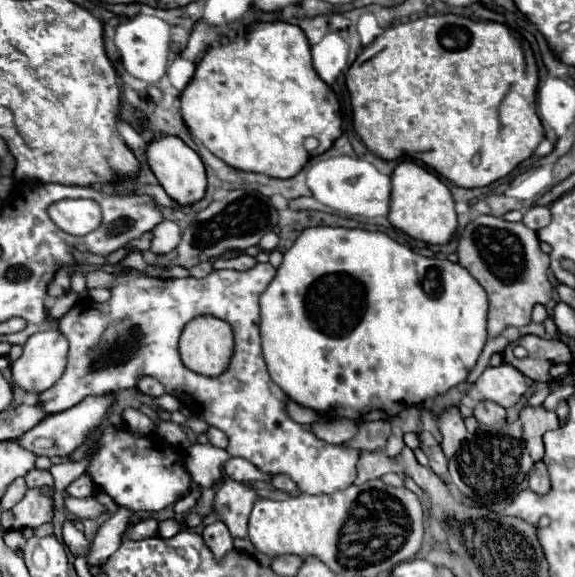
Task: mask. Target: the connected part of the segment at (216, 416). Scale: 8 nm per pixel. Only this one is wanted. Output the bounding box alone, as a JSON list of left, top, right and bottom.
[38,264,358,494]

